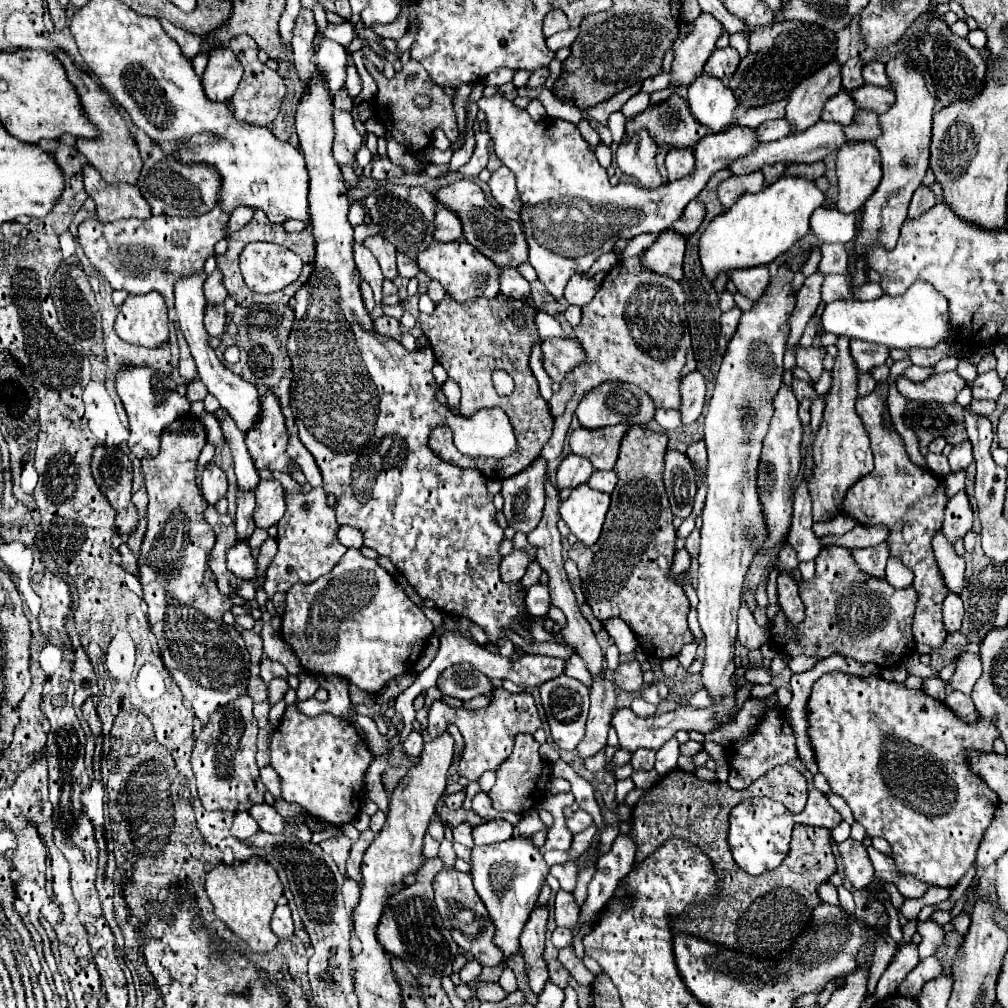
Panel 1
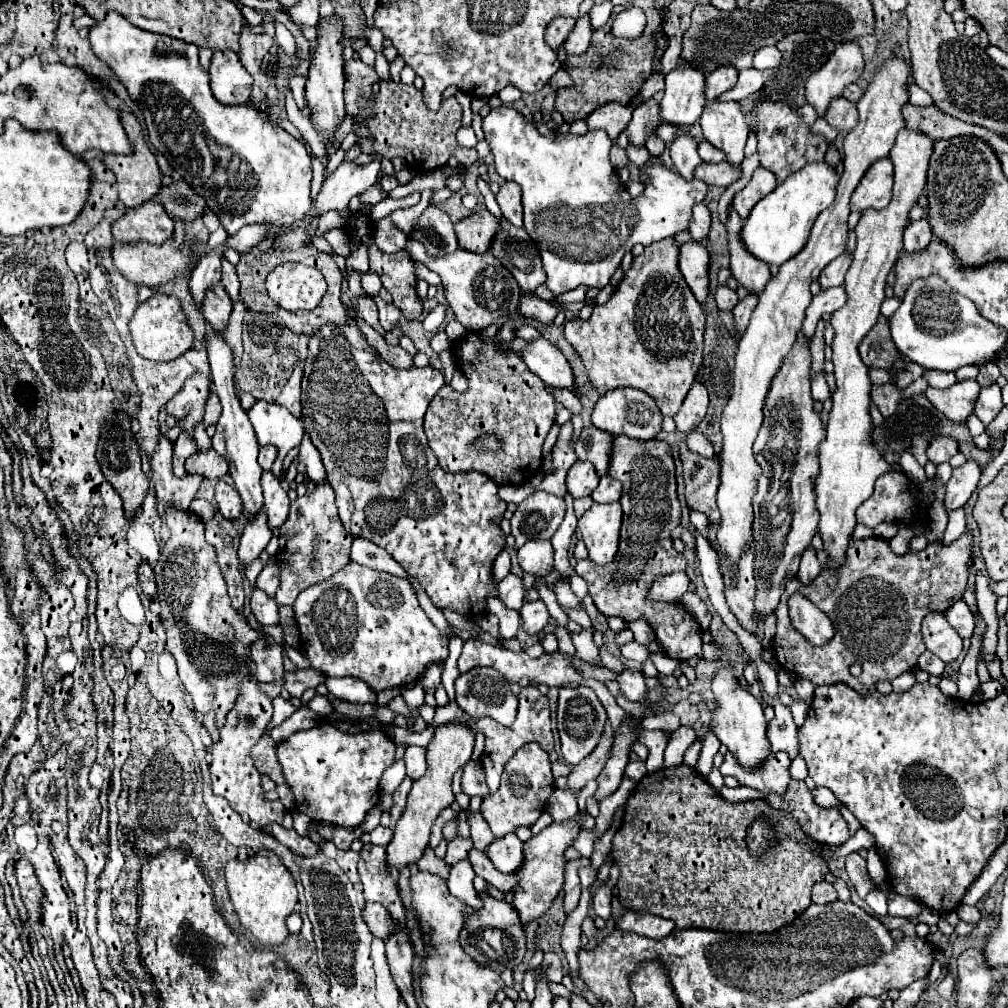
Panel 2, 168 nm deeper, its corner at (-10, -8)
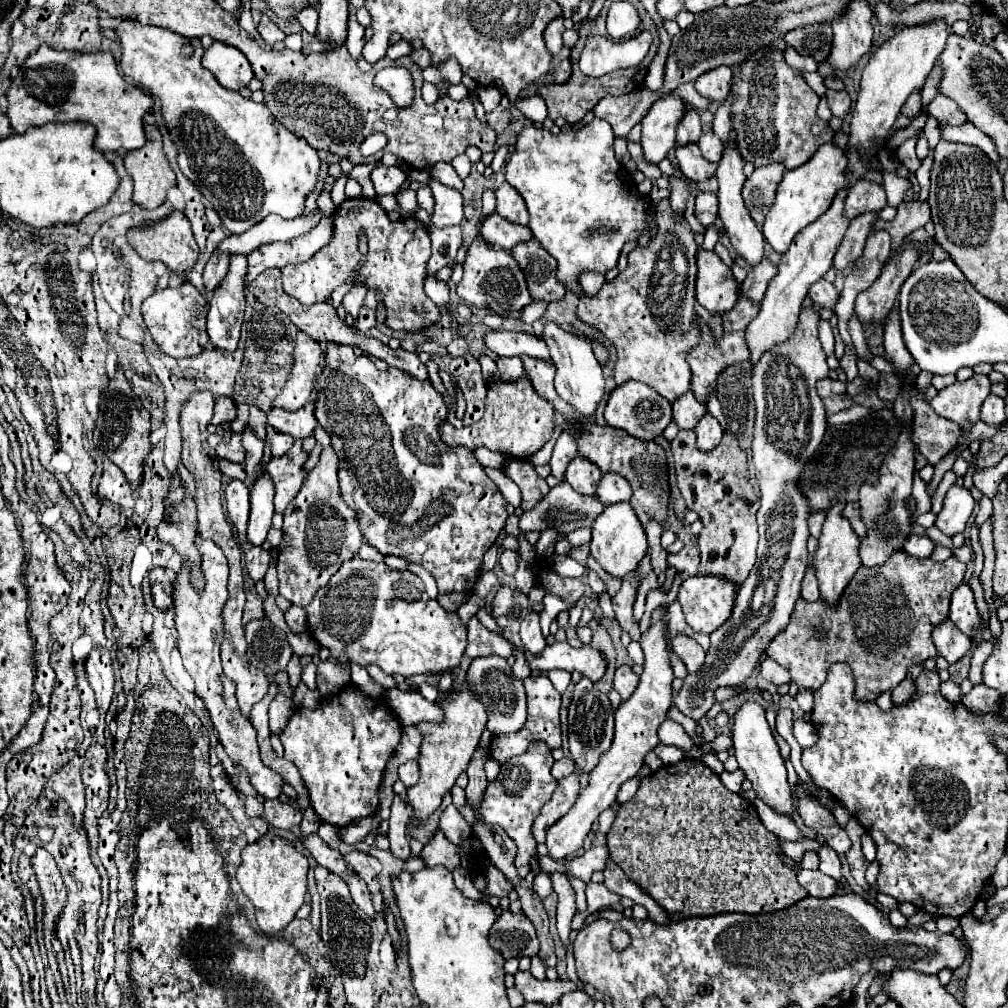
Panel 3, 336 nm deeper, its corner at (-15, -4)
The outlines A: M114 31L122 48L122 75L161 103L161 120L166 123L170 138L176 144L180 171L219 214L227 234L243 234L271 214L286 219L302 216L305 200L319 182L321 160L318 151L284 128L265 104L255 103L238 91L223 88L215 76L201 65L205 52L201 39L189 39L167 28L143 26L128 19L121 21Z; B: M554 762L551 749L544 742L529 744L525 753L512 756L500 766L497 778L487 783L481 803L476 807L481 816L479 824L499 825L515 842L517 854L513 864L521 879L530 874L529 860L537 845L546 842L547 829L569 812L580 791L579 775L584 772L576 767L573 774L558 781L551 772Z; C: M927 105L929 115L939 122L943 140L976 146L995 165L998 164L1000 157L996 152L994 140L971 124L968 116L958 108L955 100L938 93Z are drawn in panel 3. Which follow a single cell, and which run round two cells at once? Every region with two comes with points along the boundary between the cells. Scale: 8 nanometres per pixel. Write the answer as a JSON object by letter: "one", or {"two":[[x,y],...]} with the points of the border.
{"A":"one","B":{"two":[[558,781],[551,797],[540,808],[532,822],[531,834],[537,844]]},"C":{"two":[[969,121],[961,124],[940,125]]}}

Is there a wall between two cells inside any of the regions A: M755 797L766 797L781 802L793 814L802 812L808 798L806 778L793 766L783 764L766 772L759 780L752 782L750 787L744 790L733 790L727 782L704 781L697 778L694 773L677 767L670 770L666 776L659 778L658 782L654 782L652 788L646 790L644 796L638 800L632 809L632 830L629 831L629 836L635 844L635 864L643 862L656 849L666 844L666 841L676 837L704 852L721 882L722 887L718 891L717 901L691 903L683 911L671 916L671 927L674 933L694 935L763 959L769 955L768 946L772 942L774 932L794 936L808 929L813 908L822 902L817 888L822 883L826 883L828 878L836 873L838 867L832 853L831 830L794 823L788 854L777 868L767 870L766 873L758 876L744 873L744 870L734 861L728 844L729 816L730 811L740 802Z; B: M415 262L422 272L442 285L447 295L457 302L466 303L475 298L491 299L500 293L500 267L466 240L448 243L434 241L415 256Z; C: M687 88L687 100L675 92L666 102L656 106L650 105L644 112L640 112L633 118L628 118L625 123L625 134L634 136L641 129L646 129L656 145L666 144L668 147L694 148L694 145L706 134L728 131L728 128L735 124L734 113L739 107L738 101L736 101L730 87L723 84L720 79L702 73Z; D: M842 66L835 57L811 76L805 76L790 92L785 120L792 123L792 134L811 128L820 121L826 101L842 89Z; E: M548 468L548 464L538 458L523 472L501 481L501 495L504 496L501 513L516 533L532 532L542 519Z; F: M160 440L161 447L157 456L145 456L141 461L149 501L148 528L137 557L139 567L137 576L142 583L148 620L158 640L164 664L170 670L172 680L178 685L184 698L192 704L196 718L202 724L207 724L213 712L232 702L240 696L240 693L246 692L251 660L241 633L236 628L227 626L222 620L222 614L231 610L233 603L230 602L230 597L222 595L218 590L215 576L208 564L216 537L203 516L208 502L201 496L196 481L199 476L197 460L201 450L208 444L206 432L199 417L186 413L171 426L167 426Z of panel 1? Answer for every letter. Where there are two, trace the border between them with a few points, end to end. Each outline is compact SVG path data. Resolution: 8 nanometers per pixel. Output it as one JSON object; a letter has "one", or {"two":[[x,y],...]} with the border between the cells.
{"A":"one","B":"one","C":{"two":[[687,100],[690,114],[709,132]]},"D":"one","E":"one","F":"one"}

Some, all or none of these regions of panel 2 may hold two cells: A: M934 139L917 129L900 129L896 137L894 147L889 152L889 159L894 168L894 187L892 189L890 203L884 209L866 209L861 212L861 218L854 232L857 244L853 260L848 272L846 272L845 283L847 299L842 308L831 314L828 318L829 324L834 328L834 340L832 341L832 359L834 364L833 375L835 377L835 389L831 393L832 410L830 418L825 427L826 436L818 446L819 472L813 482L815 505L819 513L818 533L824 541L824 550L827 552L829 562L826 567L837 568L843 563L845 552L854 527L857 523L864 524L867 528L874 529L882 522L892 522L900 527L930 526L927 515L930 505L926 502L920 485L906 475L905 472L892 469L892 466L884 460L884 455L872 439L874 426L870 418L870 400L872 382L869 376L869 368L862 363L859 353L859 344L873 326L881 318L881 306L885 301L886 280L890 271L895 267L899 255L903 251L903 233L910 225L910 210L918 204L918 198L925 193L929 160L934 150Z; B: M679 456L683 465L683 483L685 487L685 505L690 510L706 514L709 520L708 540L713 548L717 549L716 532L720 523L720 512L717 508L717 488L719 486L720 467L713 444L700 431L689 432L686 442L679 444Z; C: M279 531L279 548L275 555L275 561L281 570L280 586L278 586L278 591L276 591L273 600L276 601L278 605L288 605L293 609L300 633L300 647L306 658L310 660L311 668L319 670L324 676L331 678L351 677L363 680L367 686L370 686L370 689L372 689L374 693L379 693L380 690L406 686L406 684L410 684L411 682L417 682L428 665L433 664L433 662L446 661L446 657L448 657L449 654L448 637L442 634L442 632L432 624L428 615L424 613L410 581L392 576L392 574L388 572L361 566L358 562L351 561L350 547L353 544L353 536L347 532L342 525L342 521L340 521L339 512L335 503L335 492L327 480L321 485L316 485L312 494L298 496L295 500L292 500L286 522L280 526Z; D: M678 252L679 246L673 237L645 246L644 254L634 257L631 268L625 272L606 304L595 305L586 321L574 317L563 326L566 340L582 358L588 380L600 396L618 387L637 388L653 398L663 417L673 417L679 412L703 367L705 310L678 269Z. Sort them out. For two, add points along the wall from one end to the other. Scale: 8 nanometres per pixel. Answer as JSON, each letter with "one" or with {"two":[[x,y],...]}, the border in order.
{"A":{"two":[[891,469],[886,471],[876,481],[873,492],[855,510],[854,514],[857,522]]},"B":{"two":[[686,442],[686,445],[699,455],[709,458],[711,456],[716,457]]},"C":{"two":[[350,561],[329,578],[306,587],[295,598],[291,607]]},"D":"one"}

